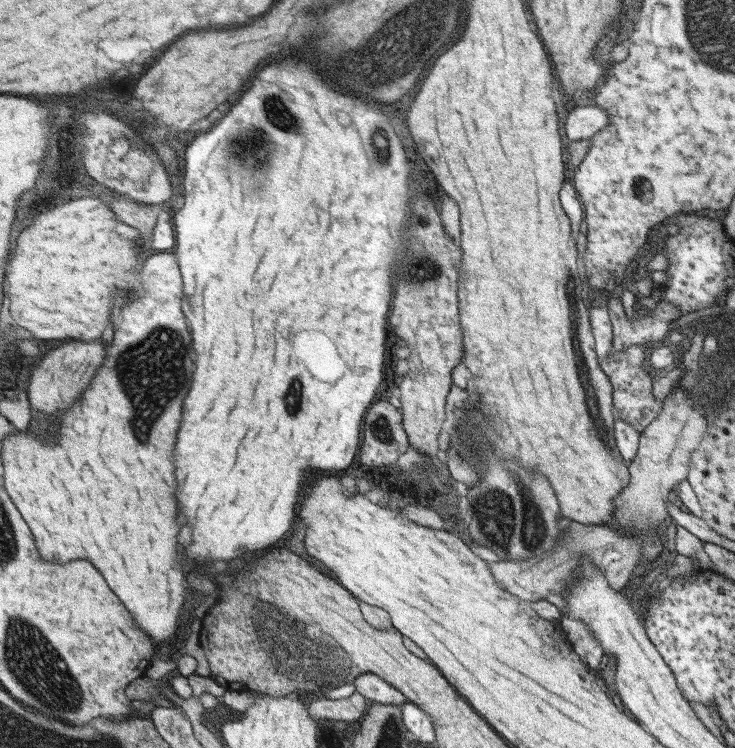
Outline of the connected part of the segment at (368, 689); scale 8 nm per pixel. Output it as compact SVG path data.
M363 673L353 676L353 679L355 691L363 696L363 698L368 699L369 702L395 704L395 706L400 706L408 702L399 690L395 690L391 684L387 684L385 680L381 680L381 678L375 676L375 674Z

